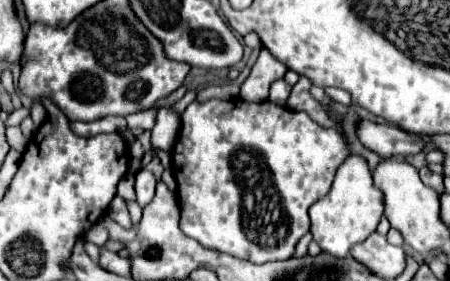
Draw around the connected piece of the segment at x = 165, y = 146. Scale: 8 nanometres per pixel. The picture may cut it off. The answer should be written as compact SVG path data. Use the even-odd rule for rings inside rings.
M161 108L157 114L157 124L151 134L151 146L159 150L171 150L179 132L179 114L169 108Z

